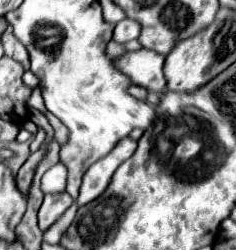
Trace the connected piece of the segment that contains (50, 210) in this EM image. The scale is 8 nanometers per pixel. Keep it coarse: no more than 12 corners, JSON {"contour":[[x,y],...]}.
{"contour":[[65,191],[45,195],[39,229],[47,231],[73,203]]}

